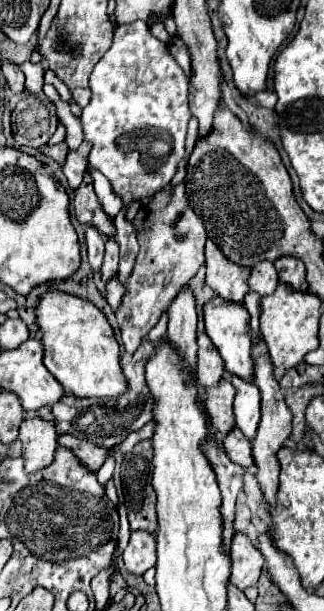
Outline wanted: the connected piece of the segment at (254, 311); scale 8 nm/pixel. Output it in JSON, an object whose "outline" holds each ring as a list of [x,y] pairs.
{"outline":[[[250,291],[246,294],[243,301],[243,304],[251,317],[250,333],[253,337],[259,332],[260,299],[261,296],[258,293]]]}

